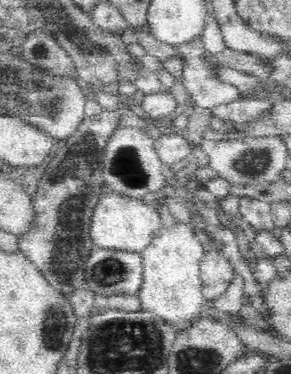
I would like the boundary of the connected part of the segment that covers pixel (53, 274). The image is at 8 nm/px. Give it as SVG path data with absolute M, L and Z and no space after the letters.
M137 89L134 95L130 95L126 101L118 101L114 109L104 109L92 117L86 117L80 127L61 142L55 149L54 155L47 161L47 164L36 175L36 184L33 188L35 192L31 204L33 209L33 218L27 225L27 229L18 234L18 248L22 254L26 255L30 262L34 263L38 270L46 276L46 280L57 287L58 291L70 297L73 291L84 285L85 275L84 266L90 253L94 249L92 239L90 238L91 219L94 208L100 199L103 198L107 187L104 180L104 158L106 158L106 147L110 142L110 137L120 125L120 117L129 116L132 105L142 106L146 93Z

